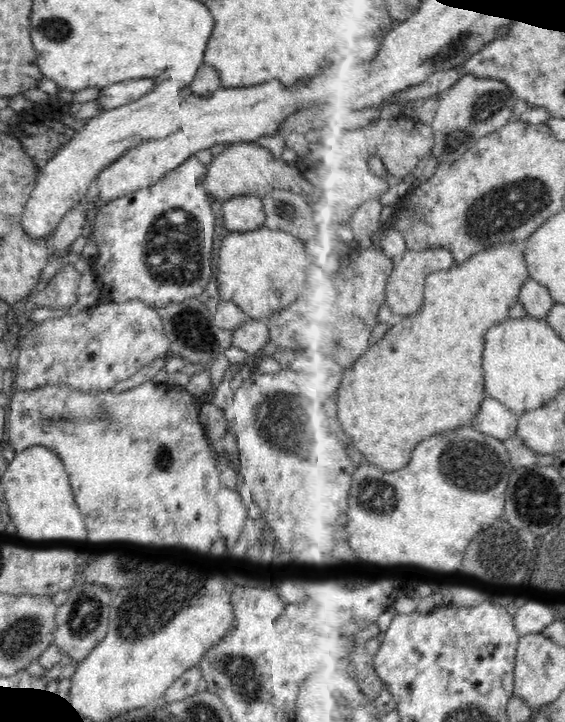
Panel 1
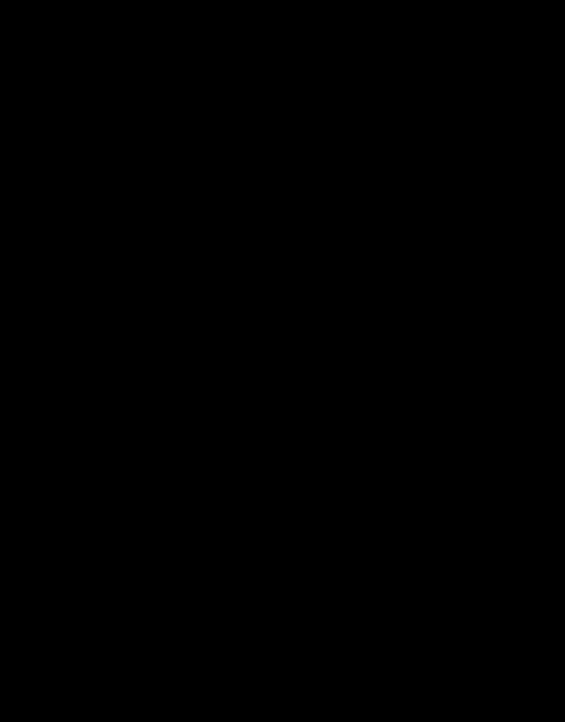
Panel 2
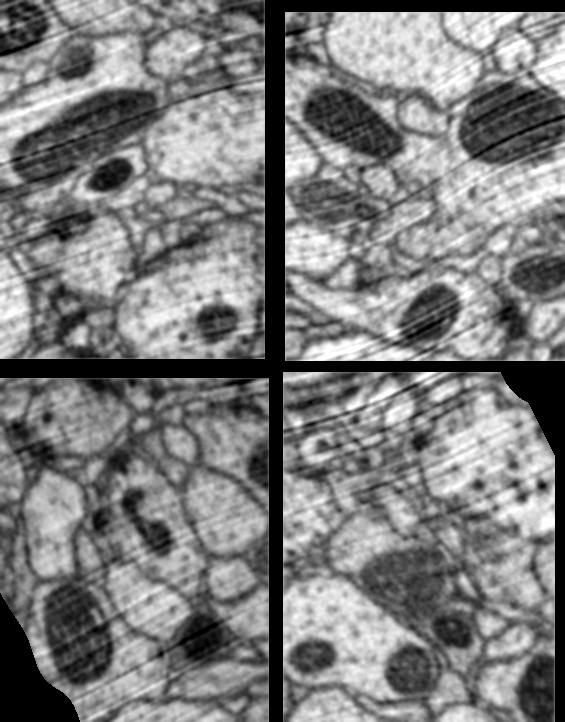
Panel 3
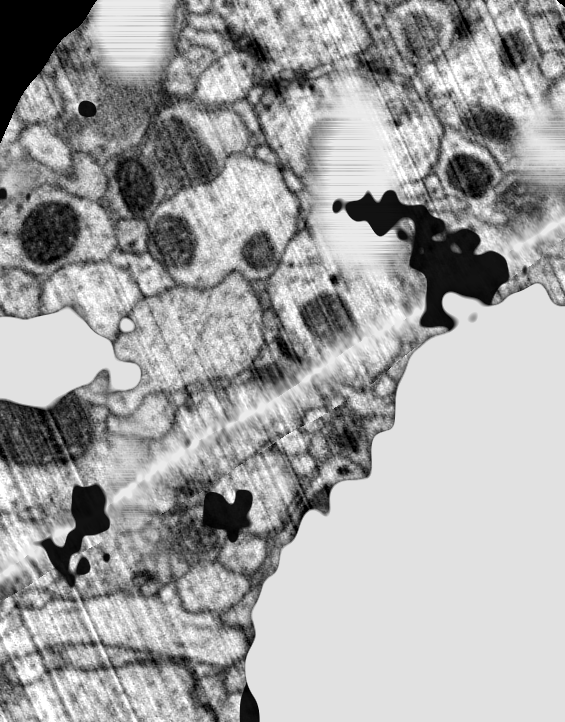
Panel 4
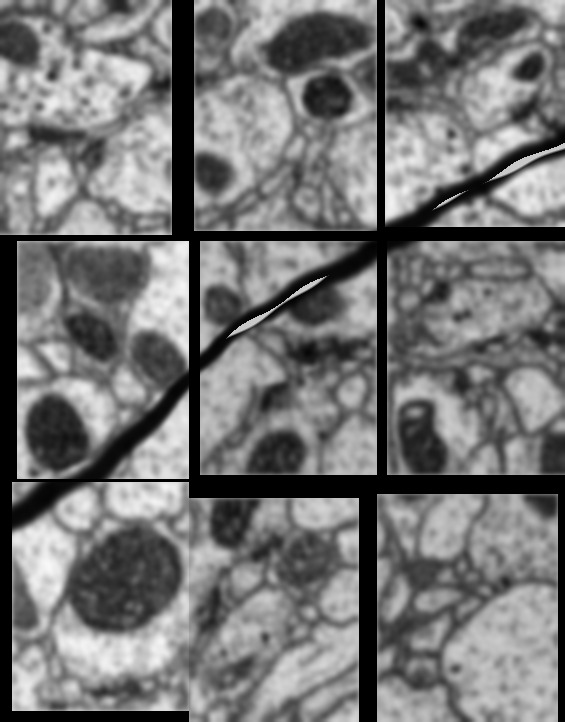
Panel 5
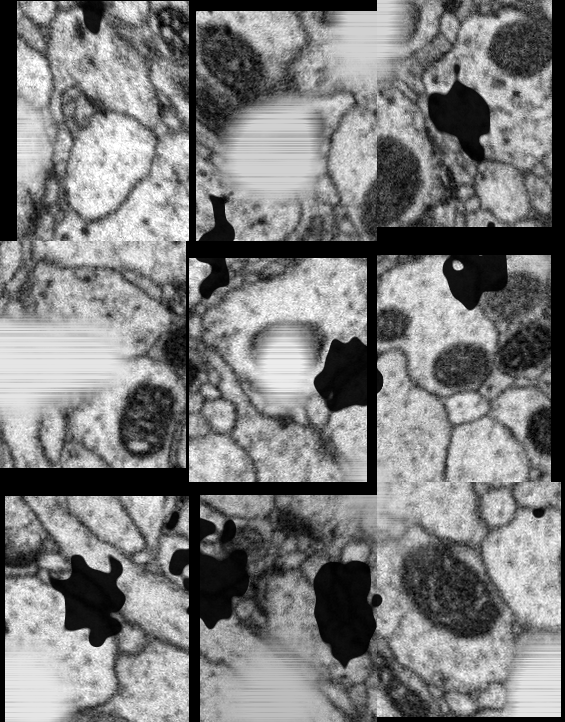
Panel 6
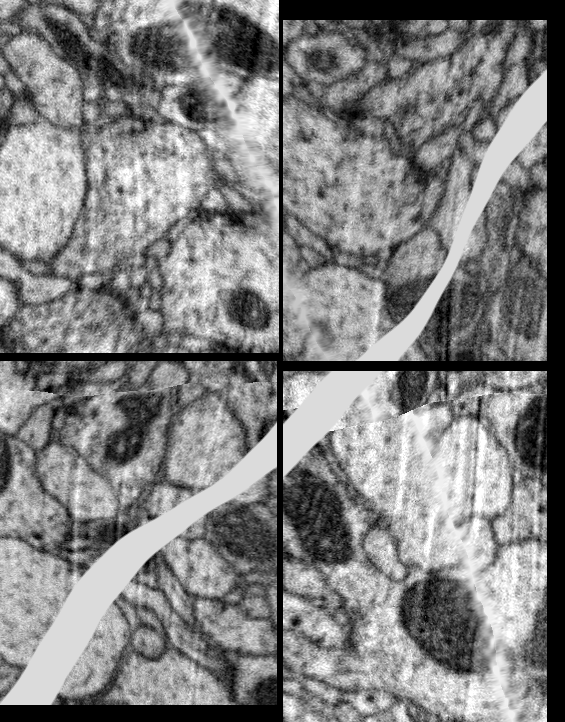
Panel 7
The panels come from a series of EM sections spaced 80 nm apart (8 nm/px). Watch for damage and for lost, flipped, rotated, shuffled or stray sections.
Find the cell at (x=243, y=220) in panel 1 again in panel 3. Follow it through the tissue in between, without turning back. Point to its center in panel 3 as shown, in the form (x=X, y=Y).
(x=231, y=578)

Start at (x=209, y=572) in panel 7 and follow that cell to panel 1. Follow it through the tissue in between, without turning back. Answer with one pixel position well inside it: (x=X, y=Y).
(x=244, y=168)

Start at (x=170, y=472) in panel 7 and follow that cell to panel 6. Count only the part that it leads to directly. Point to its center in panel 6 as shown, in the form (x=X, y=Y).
(x=210, y=476)

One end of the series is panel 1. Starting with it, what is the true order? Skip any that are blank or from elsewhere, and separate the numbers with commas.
1, 6, 4, 5, 7, 3

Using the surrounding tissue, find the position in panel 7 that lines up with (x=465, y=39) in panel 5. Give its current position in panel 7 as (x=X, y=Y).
(x=79, y=36)

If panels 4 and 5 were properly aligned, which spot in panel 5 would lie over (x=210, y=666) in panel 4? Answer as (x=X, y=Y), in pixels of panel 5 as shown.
(x=404, y=645)

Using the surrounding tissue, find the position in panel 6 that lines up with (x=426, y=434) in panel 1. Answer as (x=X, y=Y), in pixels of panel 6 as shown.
(x=422, y=383)

